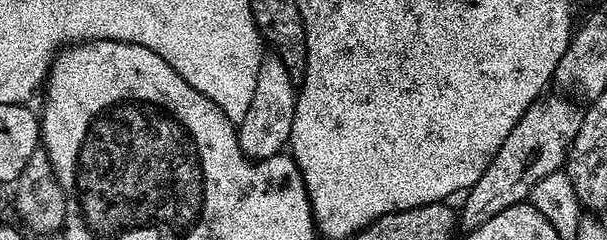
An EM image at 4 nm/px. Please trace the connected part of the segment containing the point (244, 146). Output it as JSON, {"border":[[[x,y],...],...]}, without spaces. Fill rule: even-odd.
{"border":[[[274,53],[268,54],[261,61],[261,69],[257,69],[257,89],[253,89],[249,113],[245,113],[245,121],[237,124],[239,148],[248,159],[262,161],[280,154],[288,146],[293,129],[296,94],[296,80],[291,78]]]}

